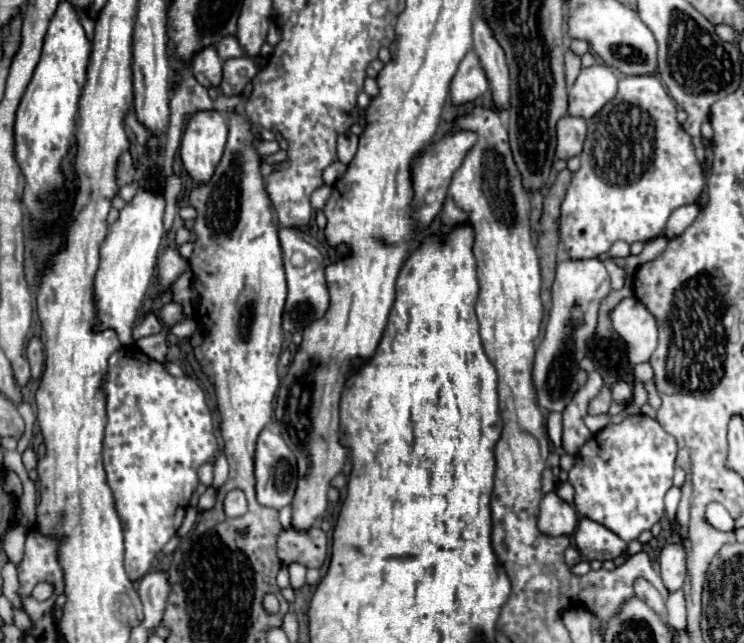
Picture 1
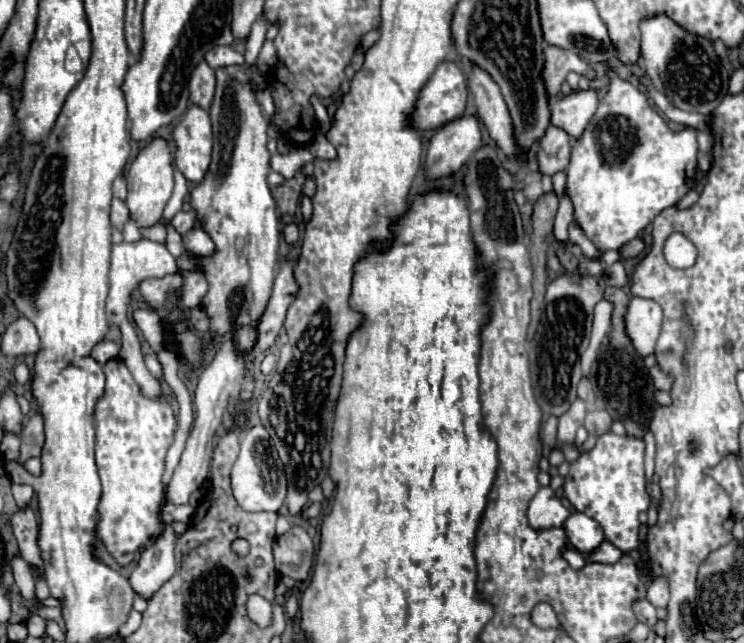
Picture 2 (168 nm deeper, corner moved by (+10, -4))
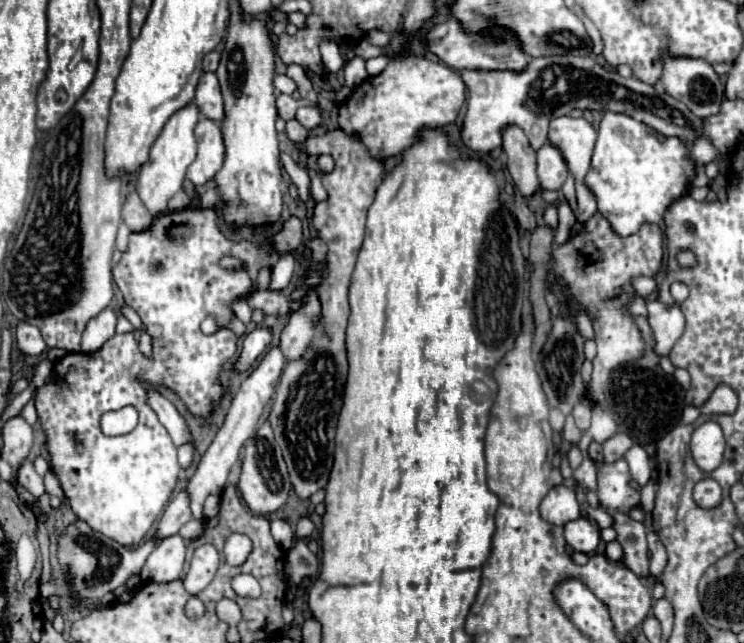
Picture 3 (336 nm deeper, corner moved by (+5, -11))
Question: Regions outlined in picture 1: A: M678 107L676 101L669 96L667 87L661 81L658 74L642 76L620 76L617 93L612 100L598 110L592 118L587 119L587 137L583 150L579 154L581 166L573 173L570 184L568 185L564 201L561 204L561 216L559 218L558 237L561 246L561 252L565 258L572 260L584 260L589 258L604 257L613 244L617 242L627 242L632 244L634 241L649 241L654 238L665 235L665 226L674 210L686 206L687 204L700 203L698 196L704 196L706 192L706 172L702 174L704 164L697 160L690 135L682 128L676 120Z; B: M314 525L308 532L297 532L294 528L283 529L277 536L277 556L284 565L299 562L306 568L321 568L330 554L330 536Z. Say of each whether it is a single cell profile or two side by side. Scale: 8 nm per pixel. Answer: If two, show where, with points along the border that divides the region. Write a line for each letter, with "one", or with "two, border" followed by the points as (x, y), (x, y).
A: one
B: one

